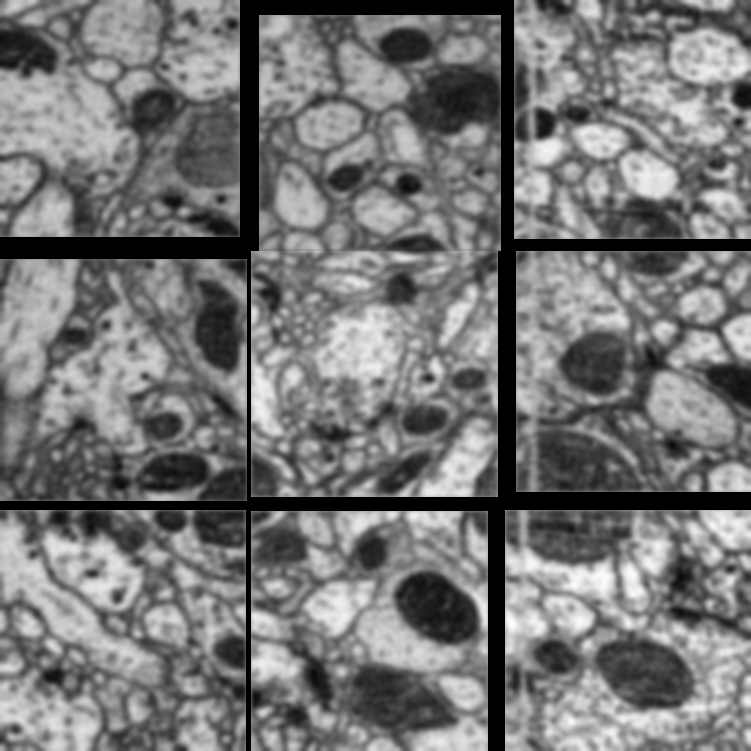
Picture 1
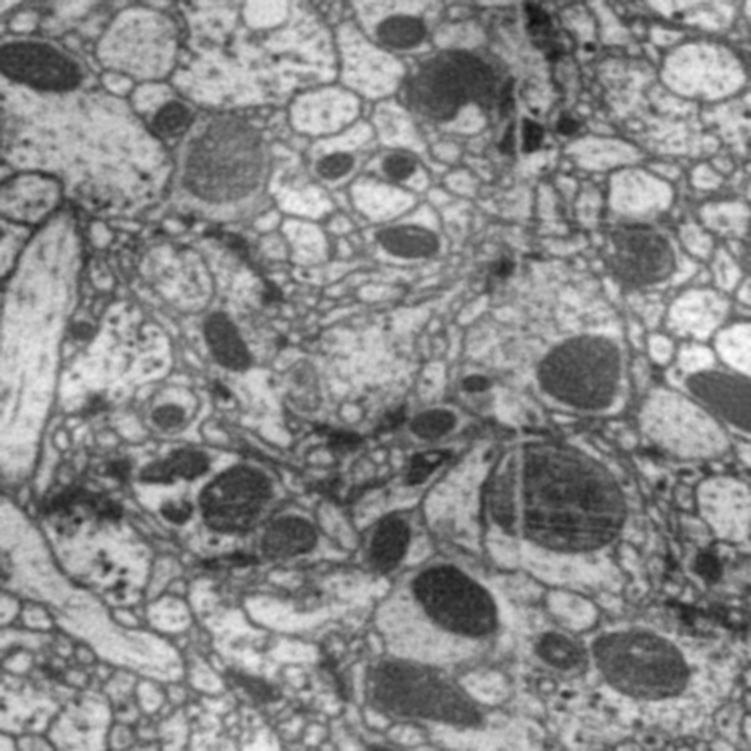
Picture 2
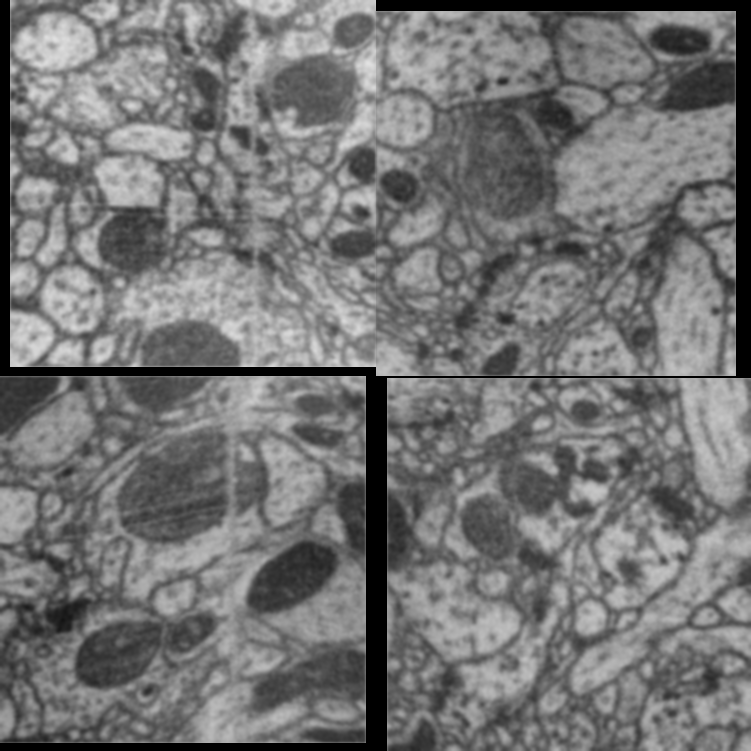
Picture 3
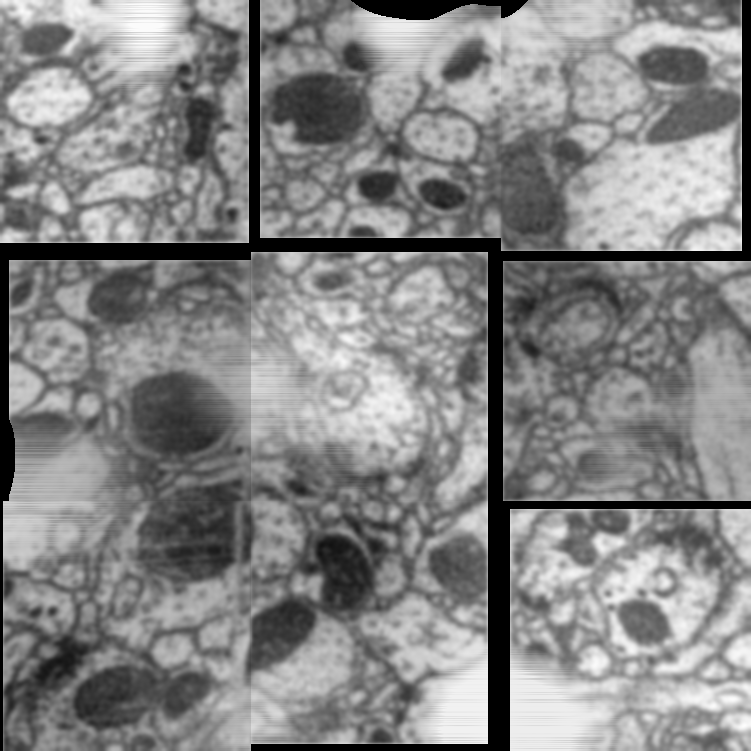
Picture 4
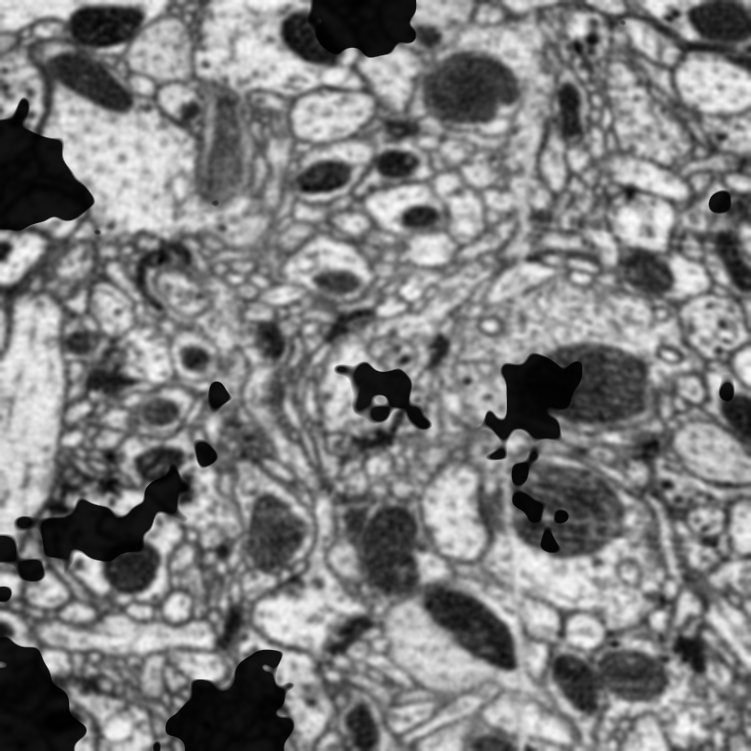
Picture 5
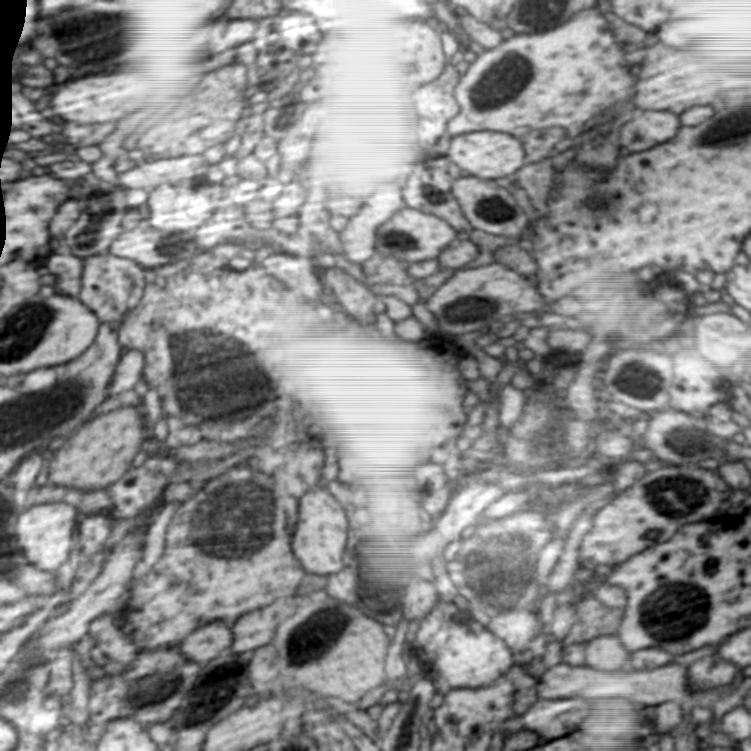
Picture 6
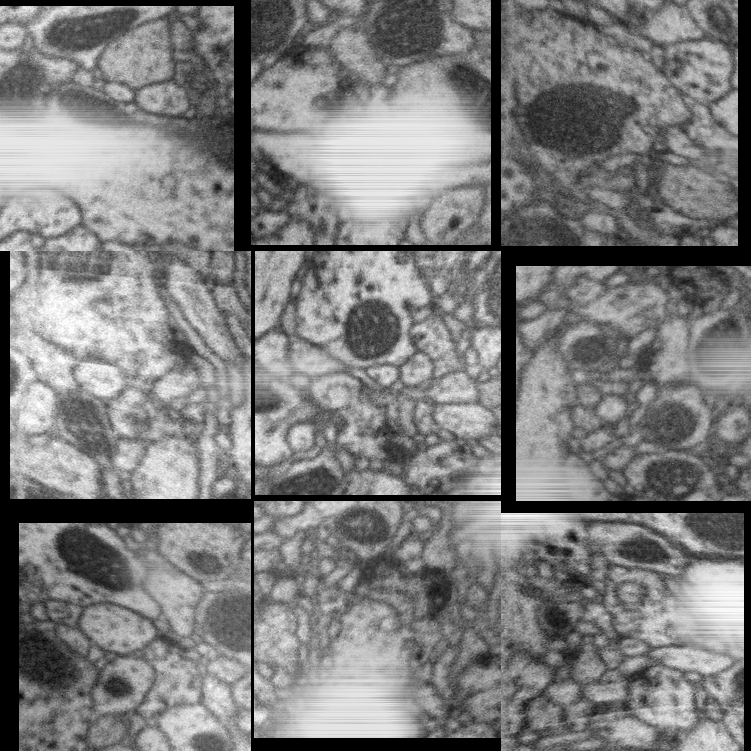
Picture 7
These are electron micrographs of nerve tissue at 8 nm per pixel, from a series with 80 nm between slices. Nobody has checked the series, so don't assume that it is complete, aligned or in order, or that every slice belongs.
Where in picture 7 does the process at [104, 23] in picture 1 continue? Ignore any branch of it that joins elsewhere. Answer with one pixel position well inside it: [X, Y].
[142, 57]

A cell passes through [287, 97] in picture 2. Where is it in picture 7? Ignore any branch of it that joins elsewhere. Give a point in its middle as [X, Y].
[43, 553]

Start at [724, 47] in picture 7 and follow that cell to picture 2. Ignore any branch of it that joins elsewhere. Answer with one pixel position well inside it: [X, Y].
[697, 313]

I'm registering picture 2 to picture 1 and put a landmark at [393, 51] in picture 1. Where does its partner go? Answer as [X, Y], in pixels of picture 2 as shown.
[385, 37]

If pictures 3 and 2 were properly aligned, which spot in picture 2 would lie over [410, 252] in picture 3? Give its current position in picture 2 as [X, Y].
[323, 227]

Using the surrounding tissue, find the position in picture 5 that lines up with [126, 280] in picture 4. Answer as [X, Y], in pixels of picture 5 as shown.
[636, 254]

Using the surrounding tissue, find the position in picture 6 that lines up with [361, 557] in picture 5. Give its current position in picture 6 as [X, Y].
[406, 584]

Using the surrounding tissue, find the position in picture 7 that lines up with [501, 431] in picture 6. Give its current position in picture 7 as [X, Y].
[300, 653]

